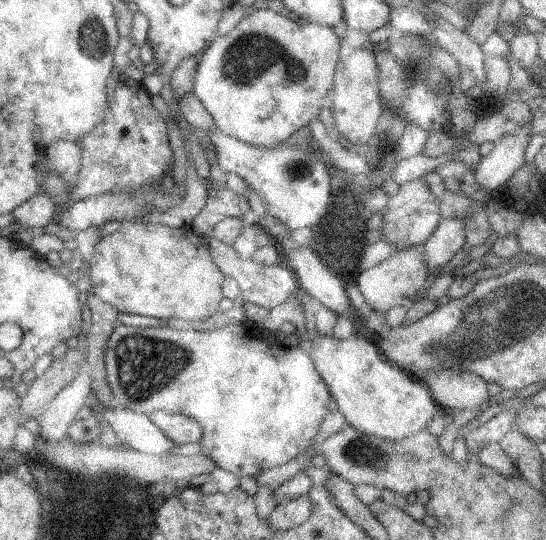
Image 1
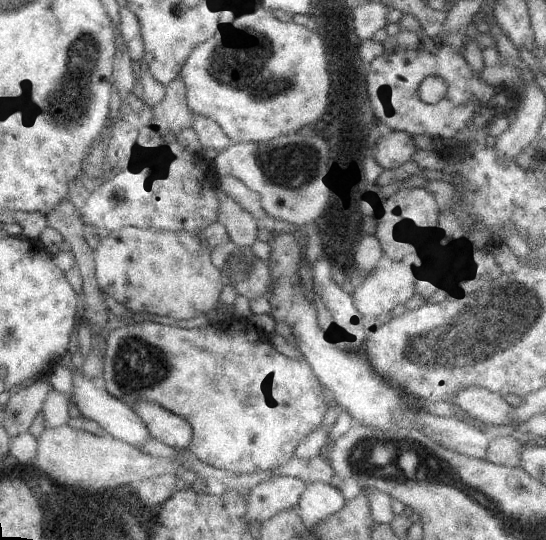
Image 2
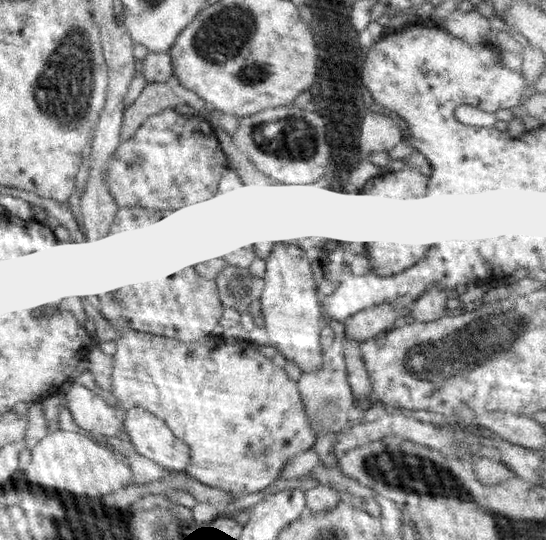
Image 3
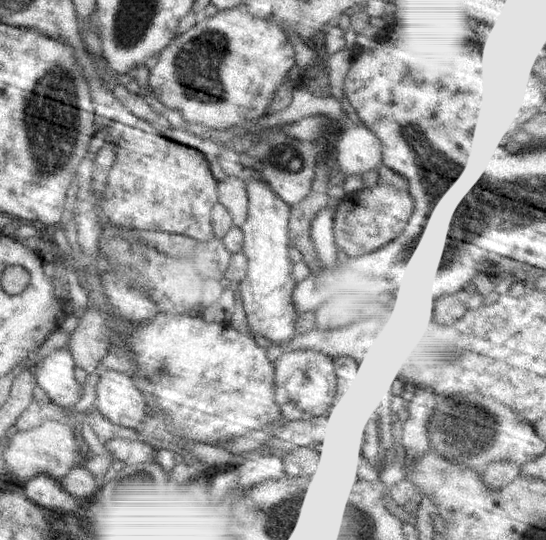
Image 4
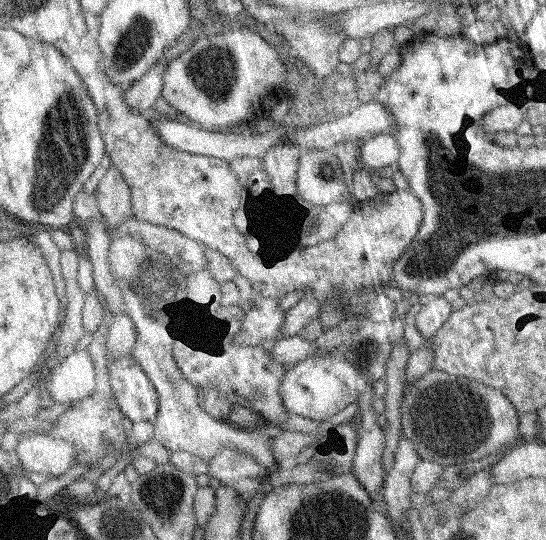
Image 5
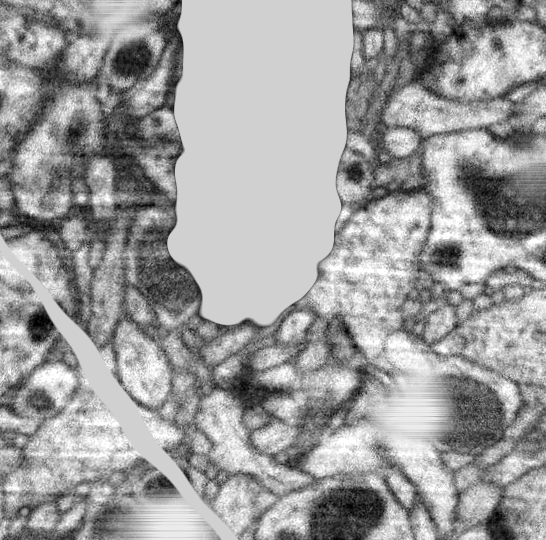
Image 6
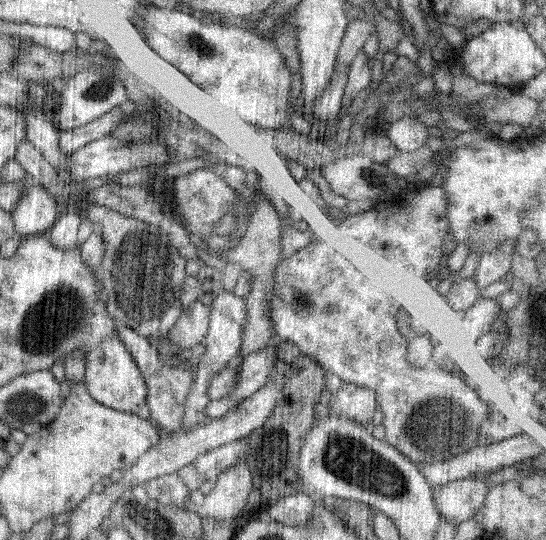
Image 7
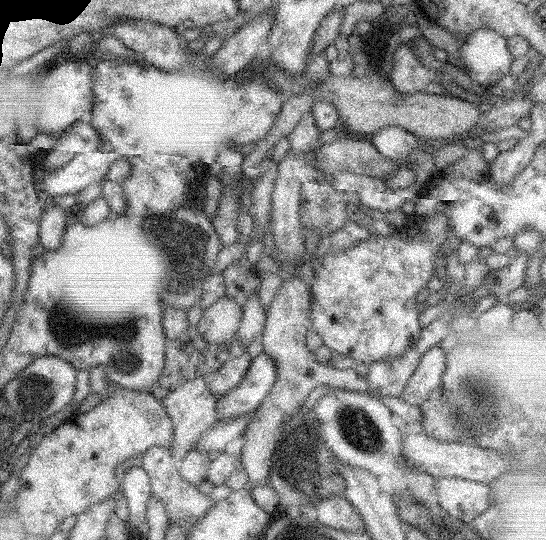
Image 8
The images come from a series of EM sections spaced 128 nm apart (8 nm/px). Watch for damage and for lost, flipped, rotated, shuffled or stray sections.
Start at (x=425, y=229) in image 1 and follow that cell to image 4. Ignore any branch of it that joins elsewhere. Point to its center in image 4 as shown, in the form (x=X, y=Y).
(x=366, y=220)

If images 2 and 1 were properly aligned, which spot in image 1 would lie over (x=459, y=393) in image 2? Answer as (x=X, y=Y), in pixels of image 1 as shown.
(x=459, y=393)

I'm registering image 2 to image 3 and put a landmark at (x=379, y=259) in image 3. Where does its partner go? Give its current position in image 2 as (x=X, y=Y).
(x=376, y=239)

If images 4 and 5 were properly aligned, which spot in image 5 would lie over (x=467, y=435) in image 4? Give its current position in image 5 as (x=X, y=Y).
(x=450, y=429)

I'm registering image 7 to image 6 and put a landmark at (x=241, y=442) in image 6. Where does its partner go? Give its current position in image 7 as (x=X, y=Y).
(x=221, y=458)

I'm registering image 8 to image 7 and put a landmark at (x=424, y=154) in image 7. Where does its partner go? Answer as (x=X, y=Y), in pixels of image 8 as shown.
(x=399, y=165)

